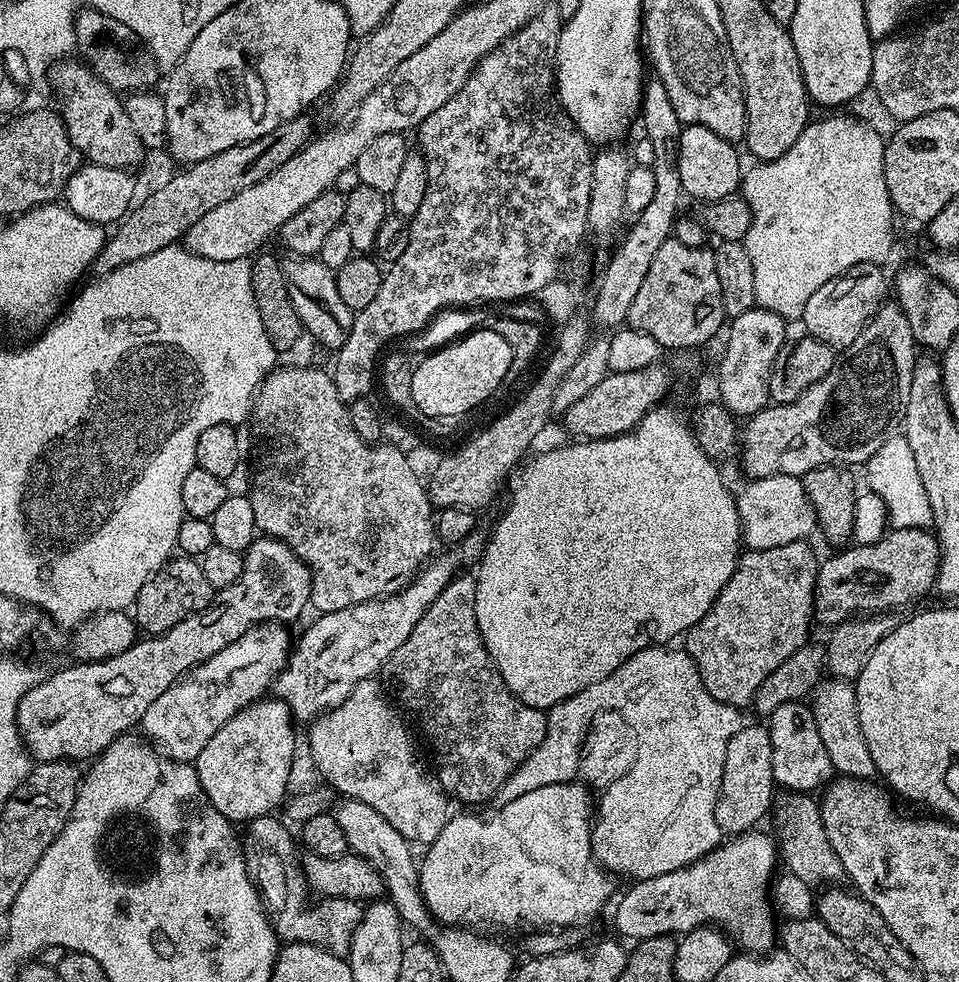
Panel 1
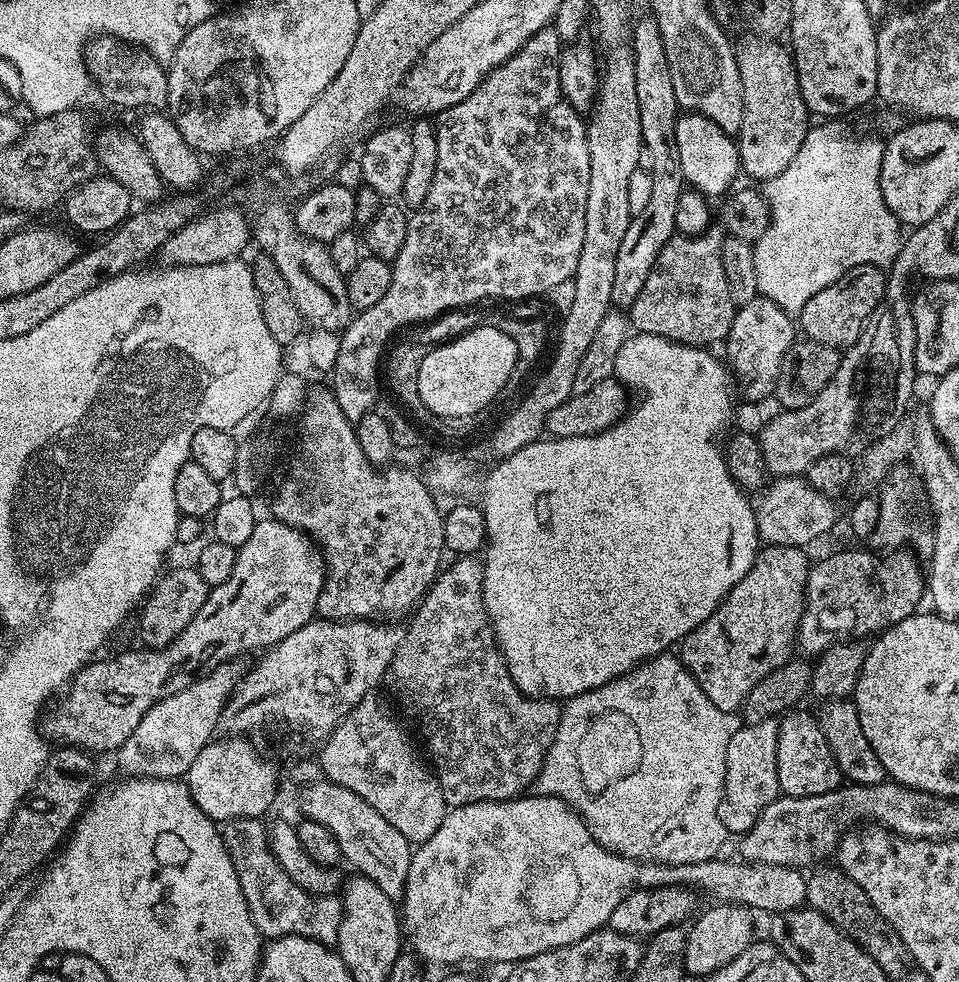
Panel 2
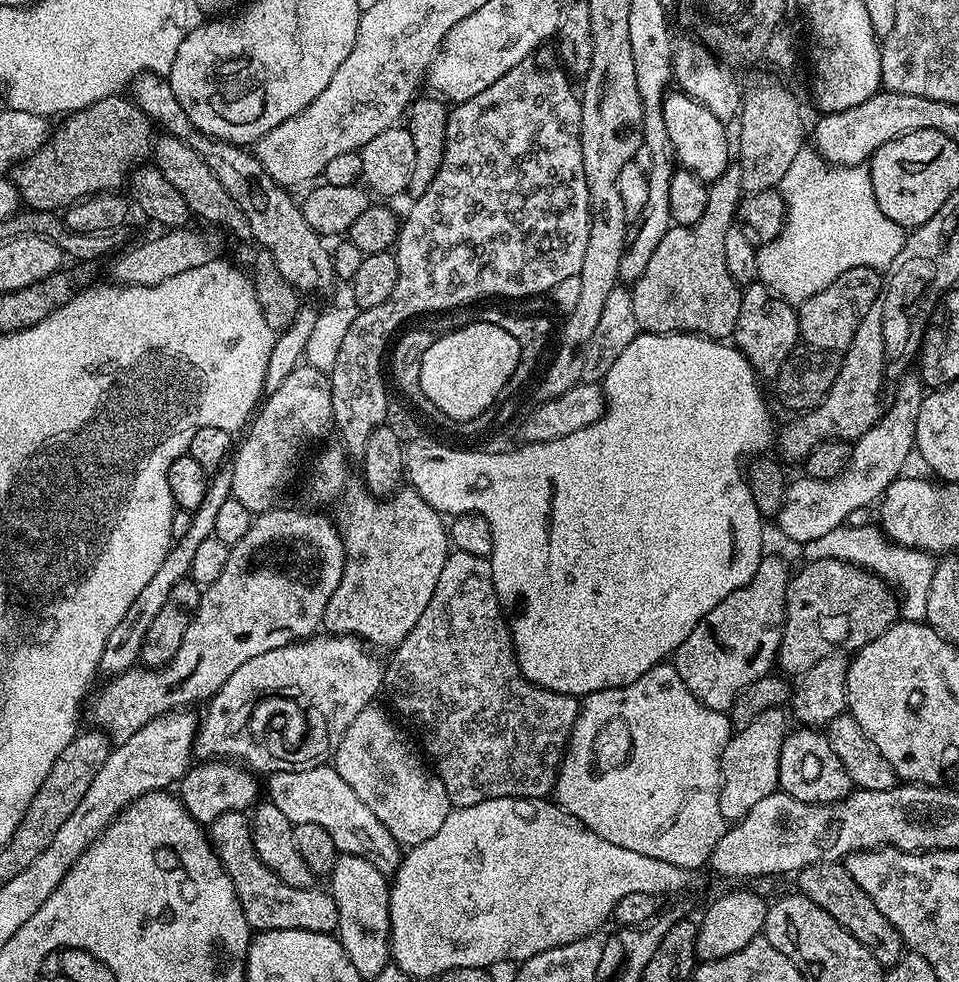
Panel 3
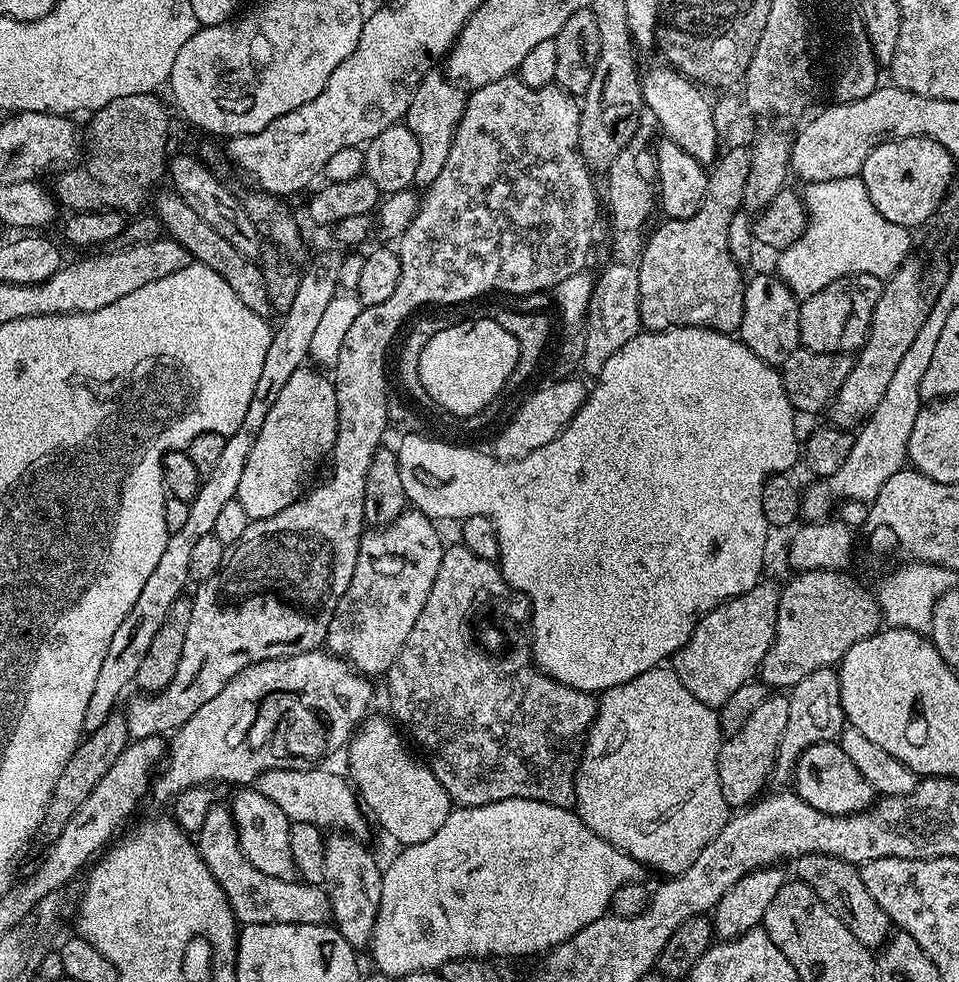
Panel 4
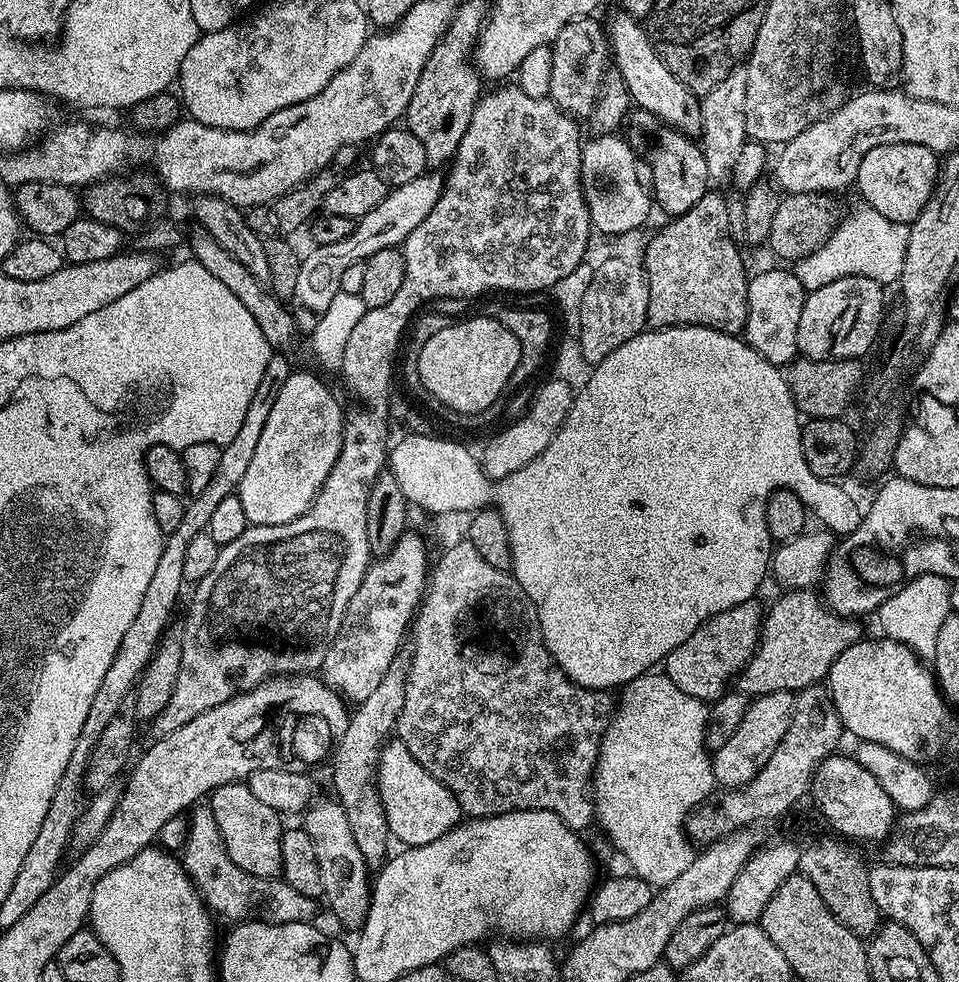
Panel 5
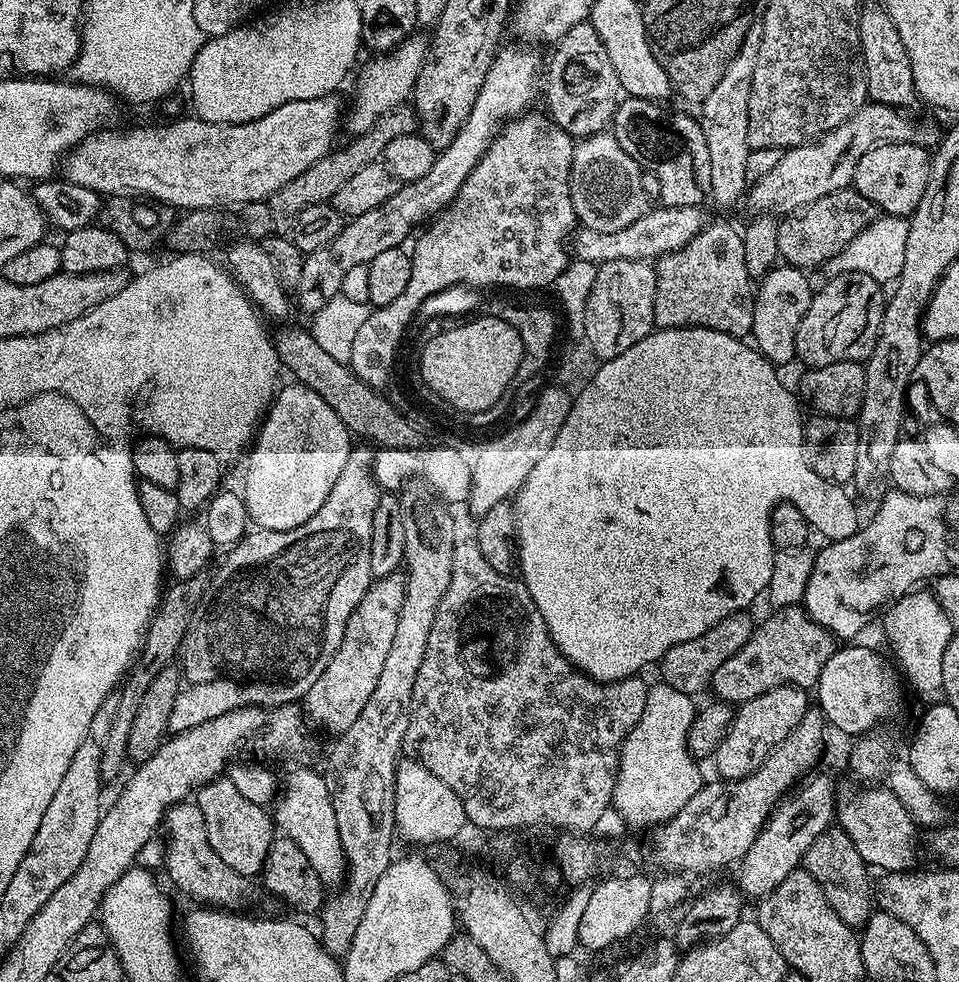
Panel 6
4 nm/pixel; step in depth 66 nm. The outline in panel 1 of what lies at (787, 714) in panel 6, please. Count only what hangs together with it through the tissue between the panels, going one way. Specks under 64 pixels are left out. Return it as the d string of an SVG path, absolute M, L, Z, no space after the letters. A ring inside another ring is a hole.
M745 723L730 738L726 746L726 762L722 766L722 786L714 806L714 818L718 818L721 833L739 834L751 832L760 819L769 815L774 799L776 779L772 773L772 747L770 734L763 723Z

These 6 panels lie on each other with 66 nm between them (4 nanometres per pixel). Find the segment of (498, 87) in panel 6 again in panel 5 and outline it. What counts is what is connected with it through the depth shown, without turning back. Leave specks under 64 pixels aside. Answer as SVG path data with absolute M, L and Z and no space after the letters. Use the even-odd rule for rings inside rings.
M428 170L423 176L413 178L410 182L402 182L393 187L370 210L361 216L353 225L352 232L339 242L315 245L301 257L297 285L294 294L288 301L299 331L311 334L326 313L332 299L341 292L342 275L347 267L369 259L378 250L386 250L403 245L404 239L411 234L421 222L426 222L426 214L434 210L434 202L444 189L444 176L439 171Z

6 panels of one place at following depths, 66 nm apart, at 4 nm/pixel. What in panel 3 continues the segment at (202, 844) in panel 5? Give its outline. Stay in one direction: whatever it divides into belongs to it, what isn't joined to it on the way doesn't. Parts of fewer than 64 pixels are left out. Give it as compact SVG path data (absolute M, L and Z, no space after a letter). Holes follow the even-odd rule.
M244 812L224 813L210 824L210 839L216 849L216 857L222 862L226 874L234 882L238 902L242 902L242 914L246 914L249 928L256 932L266 930L314 930L337 931L338 906L328 890L319 886L299 888L286 886L274 870L270 870L258 858L252 841L252 825Z

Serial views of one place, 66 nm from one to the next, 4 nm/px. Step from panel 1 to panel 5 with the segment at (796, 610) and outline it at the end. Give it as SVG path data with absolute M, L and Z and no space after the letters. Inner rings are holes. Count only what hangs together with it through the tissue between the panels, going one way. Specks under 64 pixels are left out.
M759 599L738 602L738 606L730 606L730 610L722 610L722 614L714 614L682 646L670 650L668 657L662 662L665 676L678 686L678 690L686 690L694 698L705 702L713 702L729 691L730 685L740 674L740 669L748 665L748 660L756 653L760 645L760 630L764 627L765 609L760 609Z

